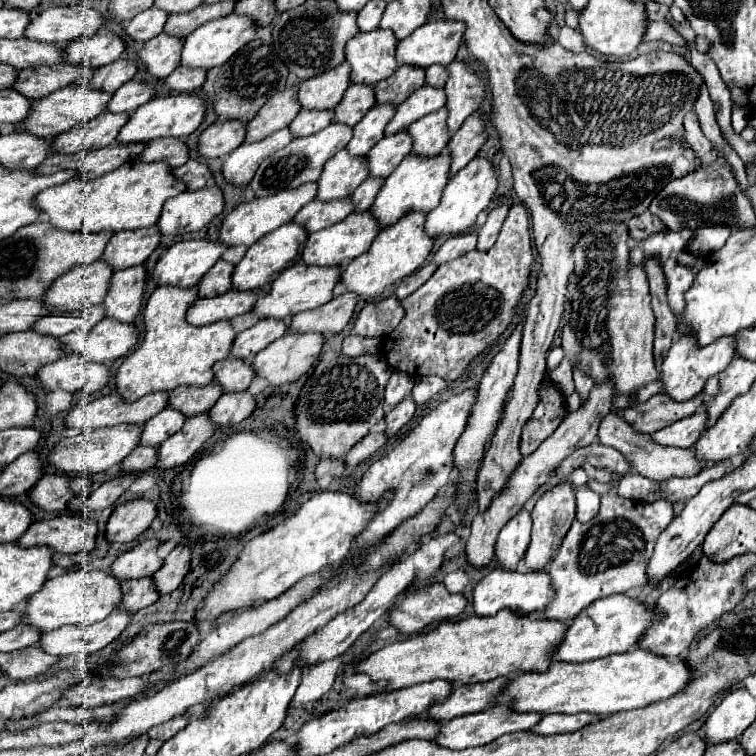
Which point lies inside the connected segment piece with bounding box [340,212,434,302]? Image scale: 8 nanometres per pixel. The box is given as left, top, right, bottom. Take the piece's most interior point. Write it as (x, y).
(398, 250)

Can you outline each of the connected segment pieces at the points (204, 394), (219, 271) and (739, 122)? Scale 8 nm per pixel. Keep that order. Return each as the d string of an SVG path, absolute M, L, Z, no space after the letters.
M216 382L204 386L204 388L190 388L190 390L172 390L168 394L168 408L174 408L178 412L182 412L186 418L200 414L200 412L208 412L210 406L214 406L214 402L222 396L222 390Z
M218 260L196 284L200 298L218 296L230 290L230 274L234 270L234 264L228 264L224 260Z
M734 104L734 110L732 110L732 126L734 126L736 132L742 132L748 126L748 114L750 114L748 110L744 110L744 108L740 108L740 106Z

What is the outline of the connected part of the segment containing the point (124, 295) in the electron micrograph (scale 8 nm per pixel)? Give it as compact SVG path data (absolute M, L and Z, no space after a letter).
M132 266L126 270L114 272L108 294L102 304L106 318L130 324L140 310L142 296L144 296L144 268L142 266Z

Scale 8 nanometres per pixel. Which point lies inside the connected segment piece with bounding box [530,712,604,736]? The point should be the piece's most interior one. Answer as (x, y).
(553, 723)

